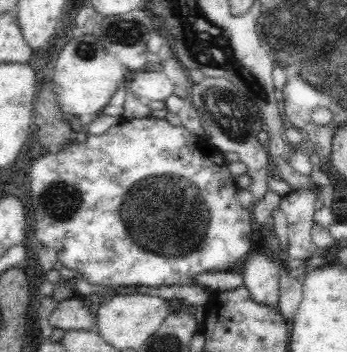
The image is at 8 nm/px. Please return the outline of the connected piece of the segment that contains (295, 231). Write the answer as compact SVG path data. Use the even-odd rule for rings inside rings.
M297 188L283 195L279 202L278 207L287 218L288 256L284 263L289 269L298 268L317 249L311 237L311 229L316 212L314 202L318 199L316 191Z

